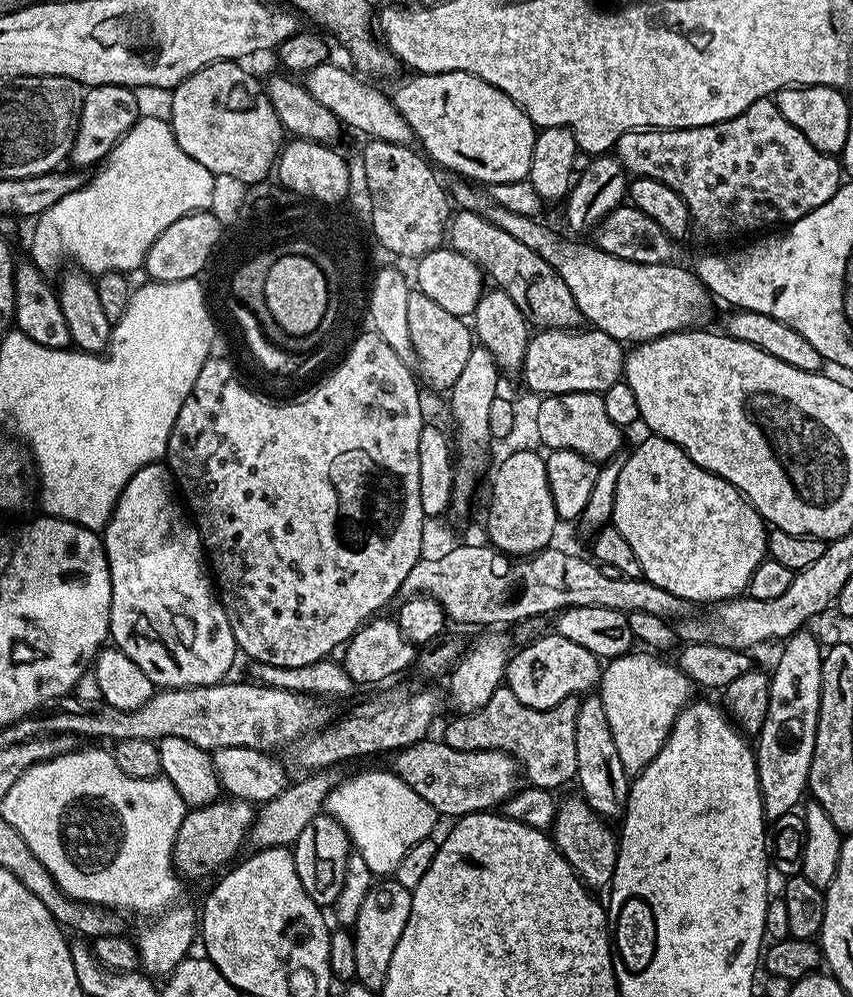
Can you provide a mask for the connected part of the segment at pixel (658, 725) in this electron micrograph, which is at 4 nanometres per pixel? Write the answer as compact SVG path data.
M633 650L627 652L625 656L614 656L603 665L600 674L598 695L604 703L606 718L609 719L610 731L614 736L614 744L618 748L619 757L622 758L622 766L629 774L643 772L645 766L663 750L674 722L689 703L688 695L694 692L692 681L686 678L686 674L680 672L675 663L668 661L667 664L656 656L659 655L649 654L644 650Z

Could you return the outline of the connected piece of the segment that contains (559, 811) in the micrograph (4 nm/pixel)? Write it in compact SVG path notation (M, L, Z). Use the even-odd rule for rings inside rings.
M584 798L578 800L568 800L559 805L556 809L556 821L552 824L550 835L556 842L556 848L570 862L570 866L589 889L607 889L614 878L614 866L616 865L616 849L618 847L618 836L613 825L605 817L601 816L595 808L588 805Z

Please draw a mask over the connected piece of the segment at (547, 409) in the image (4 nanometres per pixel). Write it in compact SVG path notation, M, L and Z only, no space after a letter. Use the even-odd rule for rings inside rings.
M575 392L543 397L538 413L539 433L545 449L574 450L597 462L607 462L617 455L622 429L606 415L604 397L599 392Z

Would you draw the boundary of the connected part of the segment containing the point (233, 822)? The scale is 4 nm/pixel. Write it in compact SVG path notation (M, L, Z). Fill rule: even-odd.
M217 798L211 804L189 807L182 818L182 826L178 826L178 834L174 838L173 867L178 869L179 875L185 881L200 880L203 876L215 877L241 855L240 847L242 849L245 847L253 819L253 805L246 800Z

